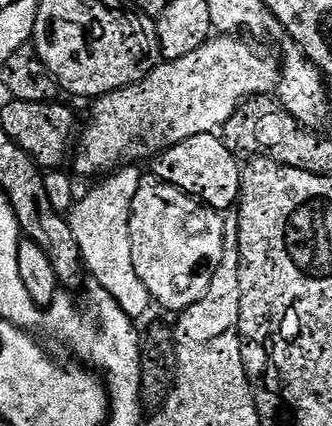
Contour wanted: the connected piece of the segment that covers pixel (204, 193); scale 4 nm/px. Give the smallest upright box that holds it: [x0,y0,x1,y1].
[153,132,242,210]

